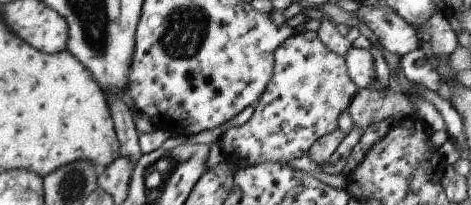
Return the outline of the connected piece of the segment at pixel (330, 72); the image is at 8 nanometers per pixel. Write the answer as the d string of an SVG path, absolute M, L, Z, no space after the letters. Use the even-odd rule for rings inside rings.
M304 31L294 34L276 49L273 76L268 82L266 91L257 101L258 105L252 117L242 126L230 128L220 137L218 142L225 162L237 165L241 169L266 162L280 162L286 165L296 157L307 155L317 139L338 129L339 113L348 109L358 90L349 76L345 56L329 50L321 42L317 32Z

